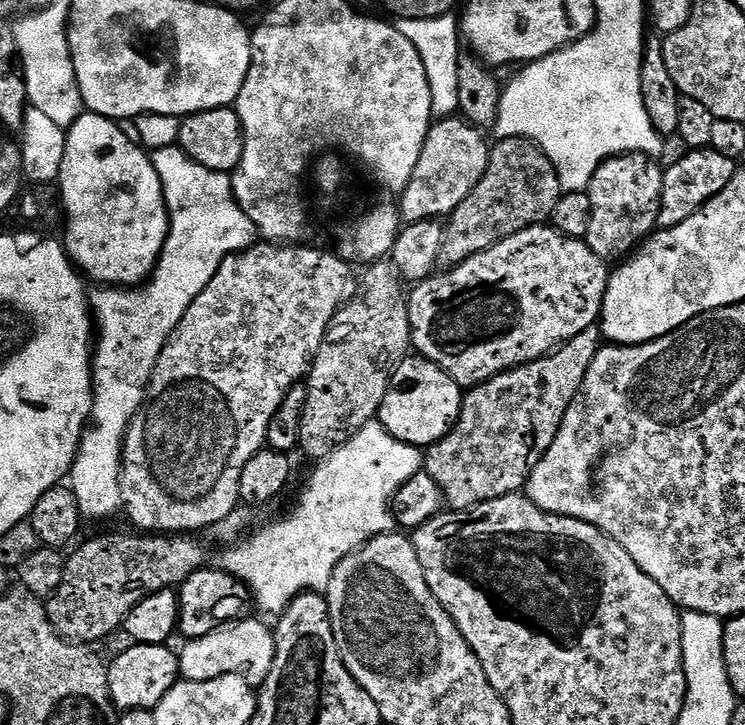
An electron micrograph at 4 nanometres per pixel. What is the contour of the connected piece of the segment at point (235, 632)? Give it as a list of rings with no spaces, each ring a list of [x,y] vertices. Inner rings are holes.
[[[241,618],[223,628],[214,630],[197,640],[188,640],[184,649],[179,649],[180,674],[185,680],[210,682],[210,678],[222,678],[226,674],[242,676],[244,681],[259,686],[270,674],[276,657],[276,637],[273,629],[260,620]]]

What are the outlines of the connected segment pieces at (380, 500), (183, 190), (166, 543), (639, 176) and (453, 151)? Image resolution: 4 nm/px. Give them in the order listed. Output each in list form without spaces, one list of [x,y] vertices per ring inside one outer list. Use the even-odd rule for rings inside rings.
[[[379,419],[366,422],[354,438],[350,438],[340,448],[335,448],[329,456],[315,465],[312,477],[304,484],[296,509],[285,520],[276,520],[265,528],[257,530],[253,536],[245,538],[241,544],[228,548],[220,556],[218,567],[221,572],[229,572],[236,580],[248,587],[251,599],[264,612],[279,614],[292,605],[297,596],[304,592],[323,593],[338,566],[351,552],[358,551],[375,536],[383,532],[397,531],[394,501],[396,495],[424,467],[424,452],[401,440],[395,440],[384,429]]]
[[[179,146],[155,149],[152,165],[160,175],[164,201],[168,207],[168,237],[162,254],[156,261],[156,268],[139,286],[100,286],[90,296],[94,328],[98,333],[92,358],[92,419],[84,430],[70,473],[70,487],[78,498],[81,517],[85,519],[108,520],[116,511],[121,511],[124,503],[120,485],[124,439],[133,418],[140,413],[140,408],[148,399],[148,385],[152,383],[152,371],[162,350],[182,322],[186,310],[190,310],[198,294],[202,294],[202,290],[210,286],[224,259],[234,252],[245,252],[258,240],[254,222],[250,222],[250,218],[237,202],[236,195],[232,193],[232,178],[229,173],[215,172],[194,162]]]
[[[135,535],[96,536],[67,557],[62,586],[46,601],[50,622],[61,638],[95,645],[95,640],[106,639],[115,628],[123,629],[124,619],[143,599],[185,584],[190,574],[205,567],[204,548],[195,535]]]
[[[630,152],[613,156],[598,166],[586,189],[592,207],[590,234],[586,237],[586,243],[600,260],[623,261],[657,227],[664,168],[656,164],[659,163],[653,157],[644,156],[641,152]]]
[[[463,118],[433,123],[422,146],[418,166],[414,166],[410,182],[398,196],[398,211],[404,224],[447,218],[471,194],[486,174],[490,140],[484,136],[487,135],[481,129]]]

